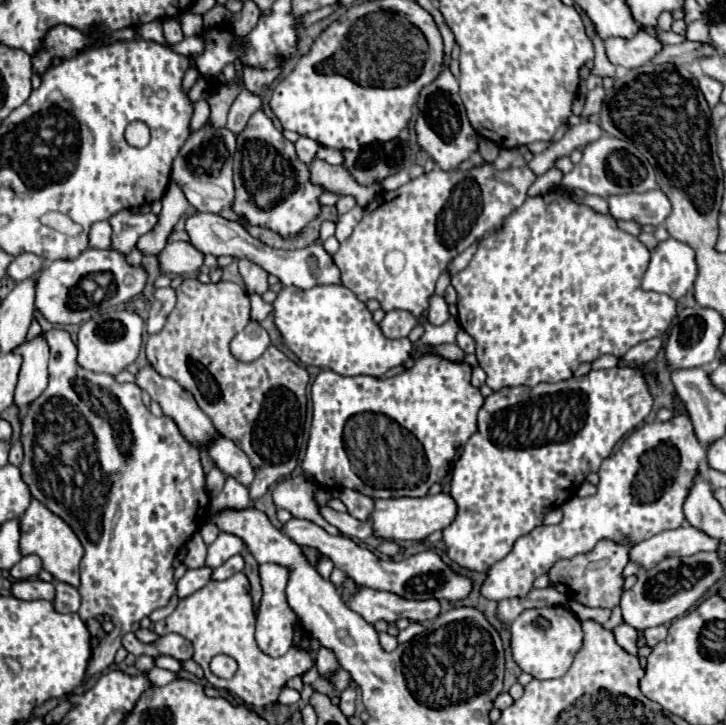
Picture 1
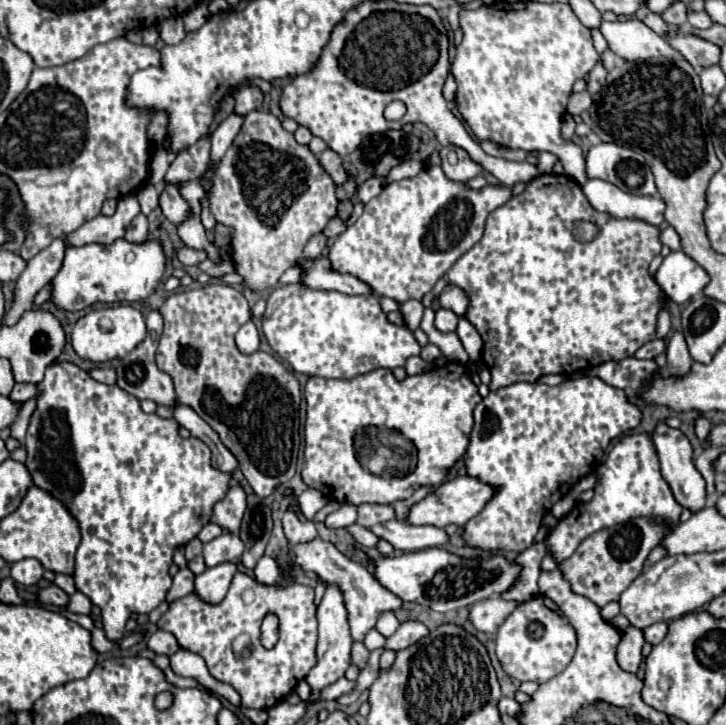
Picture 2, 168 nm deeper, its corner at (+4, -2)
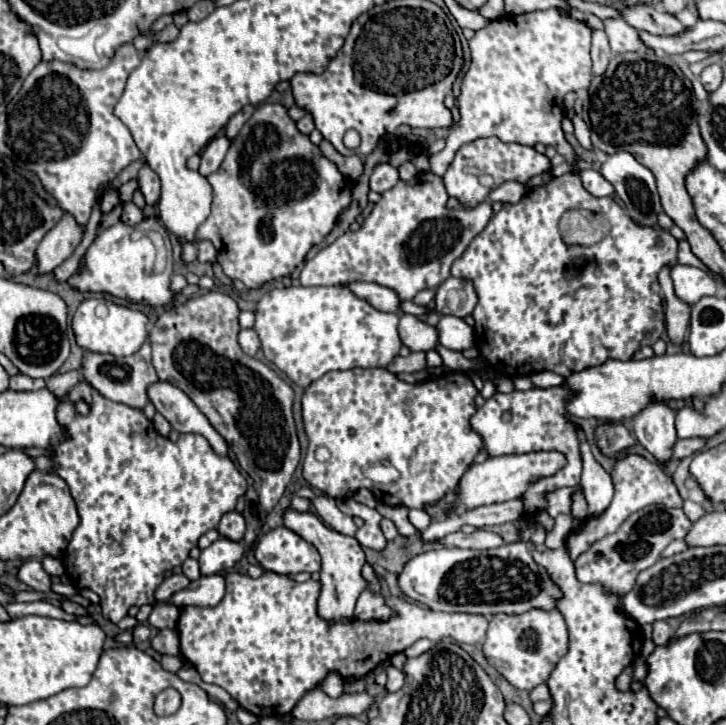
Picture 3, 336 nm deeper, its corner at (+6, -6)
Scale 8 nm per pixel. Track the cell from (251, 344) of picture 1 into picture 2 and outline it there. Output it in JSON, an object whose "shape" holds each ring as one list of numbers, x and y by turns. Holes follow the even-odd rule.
{"shape":[[246,322,238,334,236,334,236,346,240,352,244,354,254,354,258,350,258,344,260,344,260,336,258,336,258,330,254,326,254,322]]}

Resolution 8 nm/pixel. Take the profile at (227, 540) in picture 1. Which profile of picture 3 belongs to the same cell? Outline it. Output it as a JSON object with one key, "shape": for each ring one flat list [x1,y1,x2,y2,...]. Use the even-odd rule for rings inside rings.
{"shape":[[218,538,200,554,200,572,204,576,232,568,244,556,244,546,234,540]]}

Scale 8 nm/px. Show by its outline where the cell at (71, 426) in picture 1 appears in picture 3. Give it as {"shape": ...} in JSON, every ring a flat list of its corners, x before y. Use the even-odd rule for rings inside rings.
{"shape":[[84,380,82,382,78,382,68,394,66,394,66,404,62,404,62,408,58,408,58,420,62,420,62,424,66,424,66,428,70,428,70,440,62,440,62,444,54,444,54,448,48,448,50,450,50,458,54,460,54,464,56,464,56,474,68,484,68,488,70,488,70,492,72,492,72,498,74,498,74,502,76,502,76,508,78,508,78,514,80,514,80,526,74,530,74,534,72,534,72,540,70,540,70,544,68,544,68,548,66,548,66,554,64,554,64,564,66,564,66,572,68,572,68,576,72,578,70,582,74,582,76,584,76,588,88,588,88,590,92,590,92,592,96,592,98,596,100,596,100,608,102,608,102,616,104,618,108,618,110,622,114,622,114,624,118,624,126,614,128,614,128,610,132,608,132,606,144,606,144,604,154,604,154,592,156,592,156,588,158,588,158,584,162,584,162,580,164,580,164,574,168,572,168,570,172,570,174,566,180,566,186,558,188,558,188,552,198,544,198,538,204,534,204,532,208,532,210,528,216,528,218,526,218,522,220,522,220,518,222,518,222,514,226,514,226,512,230,512,230,510,234,510,236,508,236,500,238,500,238,496,242,496,244,492,246,492,246,480,244,480,244,476,236,470,236,466,232,464,232,460,230,458,220,458,212,448,210,448,210,444,208,444,208,440,204,438,204,436,198,436,198,434,194,434,194,436,181,436,182,434,190,434,190,433,181,433,179,439,175,442,172,442,169,438,160,436,158,432,156,432,156,428,152,426,152,422,144,416,144,412,142,410,136,410,136,408,130,408,130,406,126,406,126,404,118,404,118,402,112,402,112,400,106,400,104,396,98,396,98,392,94,392,94,388,90,388,90,384,86,384],[78,396,86,396,86,400,90,400,90,416,78,416,78,412,74,412,74,408,70,408,70,400,78,400]]}

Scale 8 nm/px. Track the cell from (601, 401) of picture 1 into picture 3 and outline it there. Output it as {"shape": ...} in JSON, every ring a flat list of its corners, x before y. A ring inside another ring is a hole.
{"shape":[[554,386,554,388,530,388,526,392,514,390,510,394,502,394,496,392,492,398,486,400,486,404,482,408,478,408,478,412,470,418,472,430,478,432,482,436,484,442,484,450,488,452,490,458,494,456,506,456,506,454,526,454,526,452,562,452,566,456,566,466,560,468,554,476,544,476,542,480,536,480,534,484,530,484,526,488,526,492,520,496,522,506,524,506,524,514,530,514,528,518,532,518,534,514,540,514,542,510,546,510,548,502,546,502,546,494,554,492,558,488,566,488,566,486,576,486,580,482,580,472,582,472,582,452,580,452,580,440,576,430,580,428,576,422,570,420,570,414,566,412,566,388,562,386]]}

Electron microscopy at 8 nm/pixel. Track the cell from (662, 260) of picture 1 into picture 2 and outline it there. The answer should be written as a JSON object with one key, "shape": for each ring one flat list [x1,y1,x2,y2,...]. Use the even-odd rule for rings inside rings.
{"shape":[[670,252,656,272,656,282,672,302,684,304,704,290,710,276,684,252]]}

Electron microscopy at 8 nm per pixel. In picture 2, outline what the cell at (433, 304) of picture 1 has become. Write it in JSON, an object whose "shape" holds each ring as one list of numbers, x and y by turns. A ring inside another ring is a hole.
{"shape":[[440,308,436,312,436,328,440,332,456,332,456,328,458,328,458,316,452,310]]}

